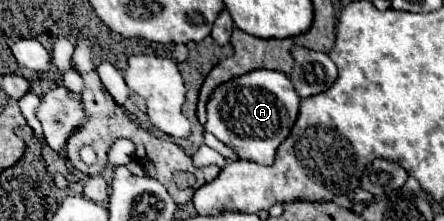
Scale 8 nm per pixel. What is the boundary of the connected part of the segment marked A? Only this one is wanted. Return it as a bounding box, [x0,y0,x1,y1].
[205,70,299,166]

